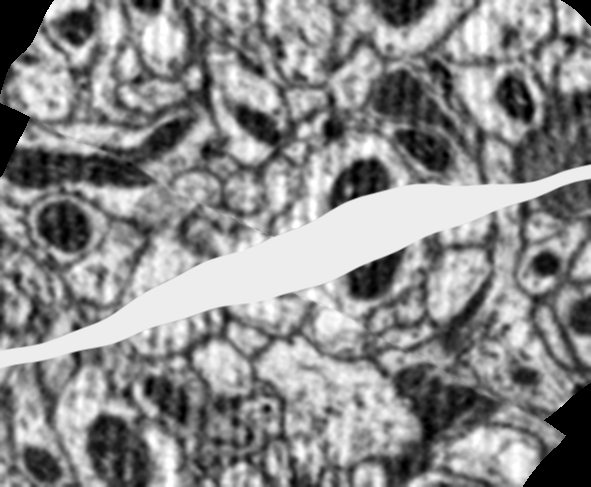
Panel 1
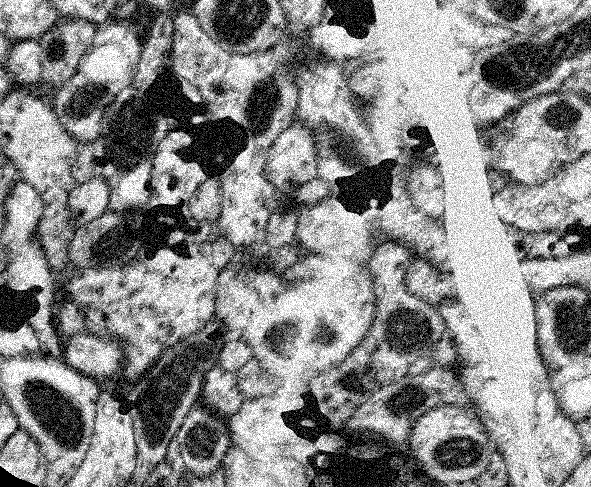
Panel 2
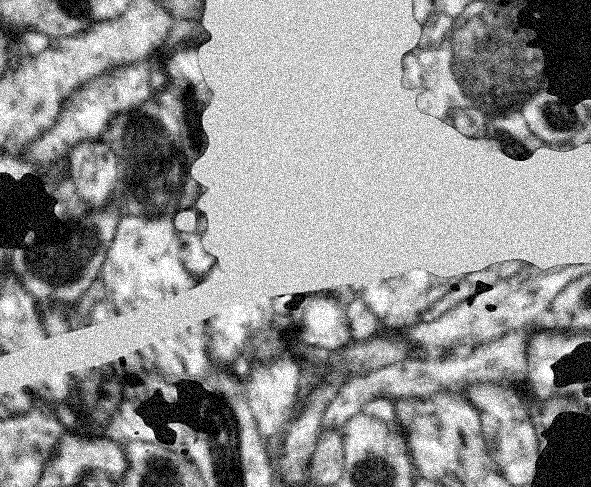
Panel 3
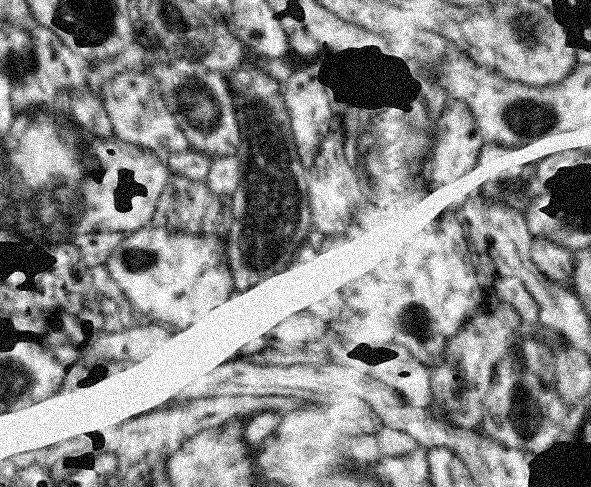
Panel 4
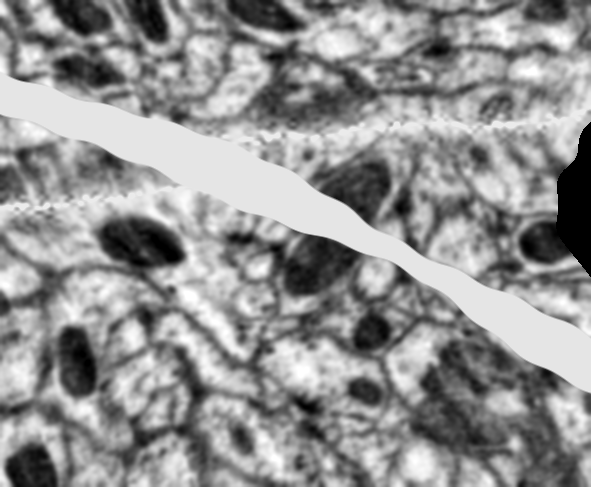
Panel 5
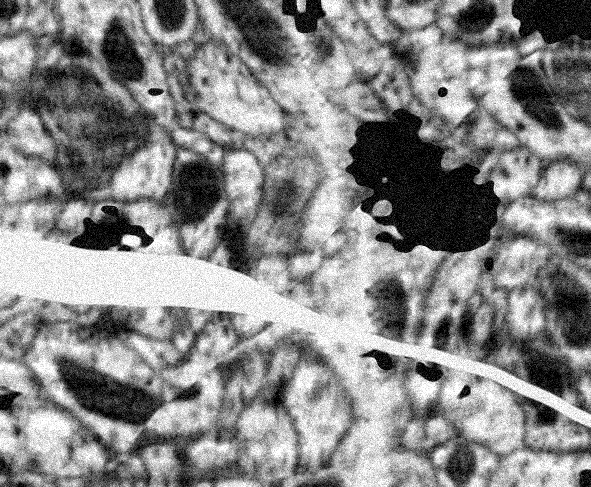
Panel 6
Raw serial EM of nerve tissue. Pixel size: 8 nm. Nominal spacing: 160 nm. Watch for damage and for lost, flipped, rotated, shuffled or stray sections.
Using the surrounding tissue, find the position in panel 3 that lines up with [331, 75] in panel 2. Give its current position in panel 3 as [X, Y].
[271, 467]

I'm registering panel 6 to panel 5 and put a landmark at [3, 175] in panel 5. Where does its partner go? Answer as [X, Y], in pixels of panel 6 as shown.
[471, 451]

